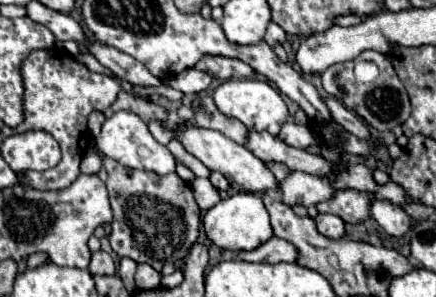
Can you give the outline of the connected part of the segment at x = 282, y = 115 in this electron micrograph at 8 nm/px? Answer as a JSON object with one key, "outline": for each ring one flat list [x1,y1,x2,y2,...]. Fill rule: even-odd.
{"outline":[[229,79,213,91,213,101,217,109,233,119,239,119,249,131,269,131,277,135,283,123,289,119,289,111,277,89,259,79]]}

